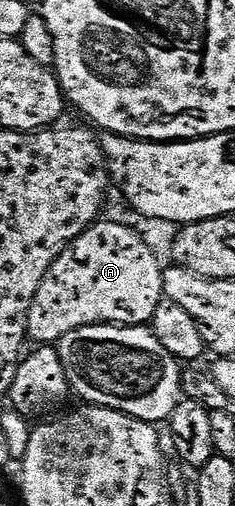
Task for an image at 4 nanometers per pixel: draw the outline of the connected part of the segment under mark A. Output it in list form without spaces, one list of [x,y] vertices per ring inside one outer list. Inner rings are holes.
[[[97,222],[93,224],[88,231],[83,232],[83,234],[57,258],[54,266],[52,266],[46,274],[46,278],[42,282],[36,302],[28,315],[28,336],[31,337],[31,339],[36,339],[37,341],[35,343],[37,345],[52,346],[57,343],[55,340],[60,340],[63,336],[65,336],[65,338],[71,337],[79,328],[85,328],[91,324],[144,326],[156,317],[156,312],[160,309],[160,305],[164,299],[164,268],[162,267],[161,259],[151,252],[150,246],[146,244],[143,238],[136,233],[134,229],[128,229],[126,226],[114,225],[107,222]]]

